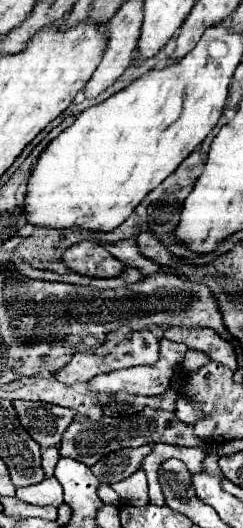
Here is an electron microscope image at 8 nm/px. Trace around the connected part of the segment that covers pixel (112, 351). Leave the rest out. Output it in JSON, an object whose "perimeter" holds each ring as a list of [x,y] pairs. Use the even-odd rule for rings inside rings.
{"perimeter":[[[116,330],[106,336],[106,342],[96,346],[96,348],[84,348],[78,350],[72,360],[54,374],[56,380],[64,384],[74,384],[74,382],[86,382],[88,378],[94,378],[96,374],[120,370],[120,368],[132,368],[132,366],[152,366],[160,358],[160,344],[158,338],[150,330]]]}

